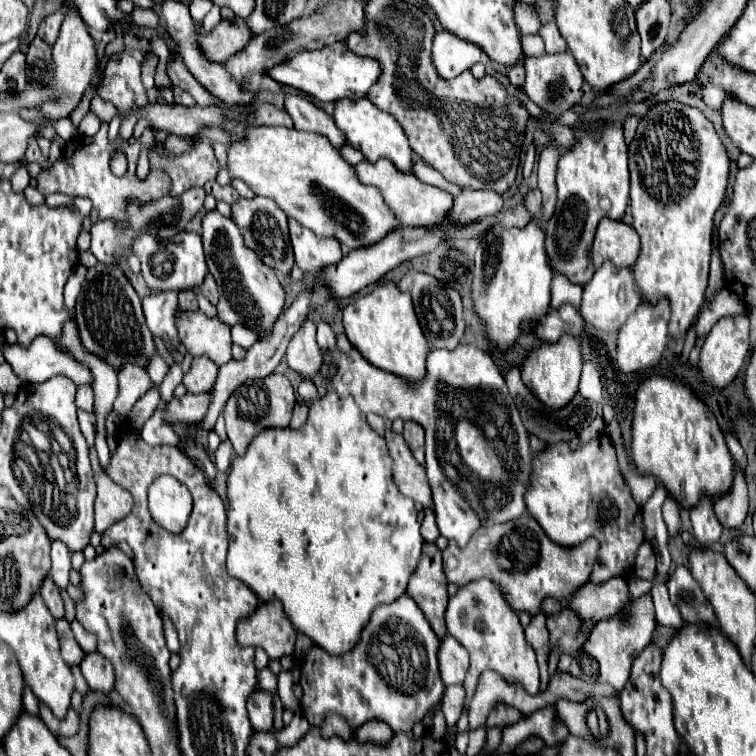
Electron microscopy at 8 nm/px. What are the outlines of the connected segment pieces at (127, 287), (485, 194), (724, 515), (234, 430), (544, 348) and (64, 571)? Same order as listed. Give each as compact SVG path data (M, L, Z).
M98 262L96 266L88 268L86 282L80 296L76 298L74 320L78 324L84 350L102 358L116 370L120 370L124 364L136 364L146 368L148 360L156 352L154 334L146 328L140 298L132 288L130 280L122 276L122 270L118 266L106 266Z
M462 188L462 192L454 200L452 222L456 222L456 216L464 220L464 218L480 218L480 214L496 214L496 210L500 210L502 206L504 198L492 190Z
M736 468L734 474L734 484L732 490L728 494L724 494L724 498L714 500L714 512L718 522L724 528L740 528L746 514L748 514L748 490L746 490L746 482L744 482L744 472L740 472Z
M278 372L262 378L262 380L252 380L244 382L238 386L226 406L224 406L224 420L226 420L226 432L228 440L232 442L234 452L240 456L246 452L250 440L264 428L286 428L292 416L292 406L296 404L296 394L290 384L290 380Z
M564 334L560 342L556 344L540 344L534 348L524 362L522 368L522 380L530 388L530 392L548 408L548 410L560 410L564 408L574 394L578 392L580 382L580 370L582 370L582 356L580 356L580 344L570 334Z
M52 540L52 570L50 576L56 582L58 588L66 588L70 584L70 556L72 552L66 548L64 542L60 540Z

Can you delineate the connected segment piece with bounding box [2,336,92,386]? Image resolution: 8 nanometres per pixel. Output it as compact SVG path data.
M40 336L40 338L36 338L36 340L30 344L30 348L20 348L18 344L14 344L14 346L4 346L2 354L4 354L6 362L12 364L14 372L20 376L22 382L34 384L34 382L44 382L44 380L48 380L48 378L52 378L52 376L68 376L68 378L70 378L74 384L78 384L78 386L80 386L80 384L92 384L92 372L90 372L90 368L88 368L86 364L78 362L78 360L70 354L70 350L60 348L54 338Z

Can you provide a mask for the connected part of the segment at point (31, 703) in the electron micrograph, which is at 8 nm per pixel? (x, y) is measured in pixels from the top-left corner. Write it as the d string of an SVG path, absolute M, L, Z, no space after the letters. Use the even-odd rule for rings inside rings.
M28 686L24 688L24 710L32 716L38 716L38 698L32 694L32 690L28 690Z

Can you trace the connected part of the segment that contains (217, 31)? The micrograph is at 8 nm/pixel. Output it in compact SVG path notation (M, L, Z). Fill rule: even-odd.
M222 18L220 24L212 28L212 32L198 38L198 46L210 62L224 64L228 58L240 52L240 48L244 48L244 44L248 44L250 38L252 34L248 34L244 20Z

